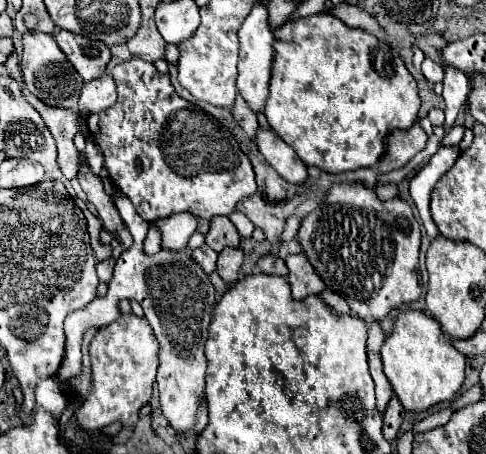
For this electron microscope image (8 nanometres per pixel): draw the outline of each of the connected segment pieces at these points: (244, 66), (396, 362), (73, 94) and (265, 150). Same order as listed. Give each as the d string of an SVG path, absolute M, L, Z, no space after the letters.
M256 4L256 8L250 12L250 16L244 20L244 26L238 32L240 38L240 62L238 62L238 78L236 88L244 102L250 106L252 112L264 110L264 104L268 100L268 84L272 76L272 60L274 60L274 38L268 28L268 16L264 12L262 4Z
M408 310L400 314L392 334L380 350L380 356L394 394L410 412L422 412L438 402L452 400L464 384L464 354L452 346L450 338L440 330L440 324L426 312Z
M26 32L22 42L24 42L24 52L22 52L20 64L22 64L22 76L24 76L26 88L48 106L78 110L82 80L80 80L80 74L68 62L68 58L60 52L56 40L50 34Z
M258 128L256 144L268 164L290 184L304 184L308 180L308 166L298 158L292 146L288 146L274 130Z

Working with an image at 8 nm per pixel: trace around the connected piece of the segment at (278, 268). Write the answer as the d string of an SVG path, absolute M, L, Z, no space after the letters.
M266 254L258 260L258 270L264 274L276 274L276 276L288 276L288 268L284 260L276 254Z

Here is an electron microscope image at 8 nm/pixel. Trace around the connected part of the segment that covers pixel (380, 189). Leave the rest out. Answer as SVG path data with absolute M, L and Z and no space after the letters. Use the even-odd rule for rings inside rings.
M378 184L378 186L376 186L376 196L378 196L378 200L382 200L382 202L390 200L390 196L396 196L396 194L398 194L396 184Z

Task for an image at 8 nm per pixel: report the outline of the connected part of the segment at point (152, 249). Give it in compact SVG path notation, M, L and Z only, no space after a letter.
M148 228L146 240L144 240L144 252L146 252L148 256L160 252L160 234L156 234L154 228Z

